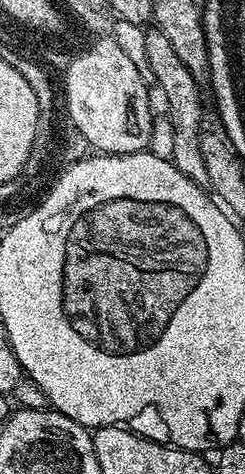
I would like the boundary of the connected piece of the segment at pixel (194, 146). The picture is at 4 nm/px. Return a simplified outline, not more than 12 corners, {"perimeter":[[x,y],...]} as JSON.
{"perimeter":[[156,27],[143,37],[173,124],[175,168],[211,183],[199,140],[202,86]]}

